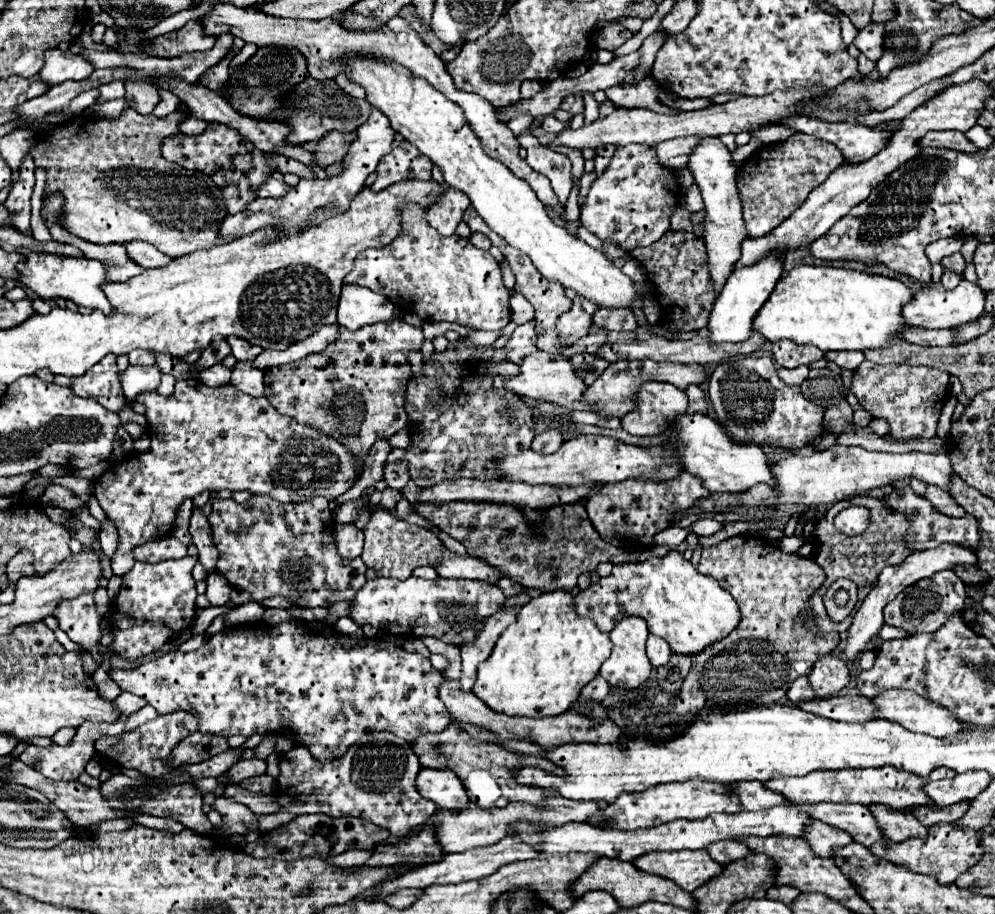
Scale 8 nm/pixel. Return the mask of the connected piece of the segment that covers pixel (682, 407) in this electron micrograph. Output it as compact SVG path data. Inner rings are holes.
M648 380L634 396L634 412L622 418L622 428L634 436L656 436L668 416L686 412L688 396L674 384Z

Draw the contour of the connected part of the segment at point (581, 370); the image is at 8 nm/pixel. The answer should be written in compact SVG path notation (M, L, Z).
M576 354L570 358L570 362L574 366L574 372L584 380L586 386L590 386L608 368L606 360L600 360L592 354Z

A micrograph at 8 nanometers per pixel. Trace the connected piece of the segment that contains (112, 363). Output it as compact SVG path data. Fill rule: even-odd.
M106 356L104 360L100 360L98 364L94 364L84 376L74 376L72 378L72 392L76 396L82 398L92 398L96 402L100 402L106 410L118 412L120 408L124 408L124 396L120 396L120 380L116 380L118 376L118 366L116 366L116 356Z

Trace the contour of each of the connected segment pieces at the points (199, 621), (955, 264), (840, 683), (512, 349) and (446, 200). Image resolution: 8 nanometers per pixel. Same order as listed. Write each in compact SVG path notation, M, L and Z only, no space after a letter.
M229 603L223 606L210 606L205 608L195 619L195 622L192 626L192 634L205 634L208 627L211 625L212 621L222 613L226 611L226 608L229 606Z
M962 254L946 256L946 258L942 258L942 266L948 268L948 270L954 270L958 274L962 274L964 272L964 256Z
M832 654L820 656L808 676L812 690L820 698L828 698L828 696L840 692L848 684L848 680L850 680L850 674L848 674L846 662Z
M534 320L526 322L526 324L518 324L516 330L512 332L512 336L508 338L504 350L510 362L520 364L520 360L524 360L524 356L536 352L536 330L534 330Z
M448 186L438 198L436 204L428 210L428 222L442 234L452 236L456 232L456 226L462 220L464 210L470 206L470 200L464 192Z

